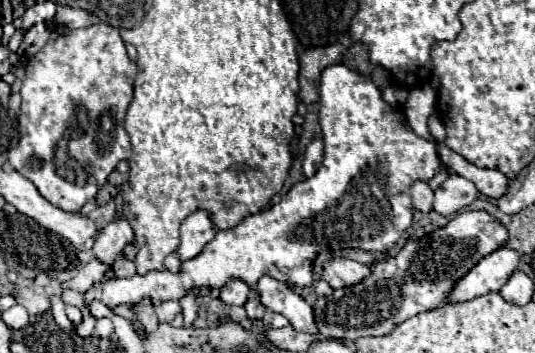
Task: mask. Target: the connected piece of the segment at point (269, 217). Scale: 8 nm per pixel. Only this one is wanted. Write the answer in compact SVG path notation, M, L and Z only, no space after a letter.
M334 65L334 79L336 85L330 85L330 81L320 81L320 127L322 127L322 141L324 141L324 161L322 167L316 171L312 179L306 179L302 183L296 183L280 203L272 205L268 211L262 209L258 213L252 213L242 219L236 227L230 227L226 231L218 231L216 237L204 247L204 251L182 263L182 269L178 273L164 271L150 271L146 275L132 275L132 277L112 277L106 281L94 283L84 297L84 307L90 307L92 301L100 301L106 307L114 309L120 305L136 307L142 299L150 299L152 305L158 305L162 301L178 301L188 291L202 291L202 289L220 289L232 279L244 281L248 287L256 289L256 283L262 275L270 275L276 281L282 281L290 287L310 287L312 285L312 263L314 259L328 251L336 249L364 249L370 253L386 253L394 247L394 243L402 237L402 234L412 223L412 201L408 195L408 189L414 181L430 181L438 169L440 159L436 153L436 147L430 141L422 141L412 133L408 121L394 111L380 95L376 85L356 73L348 71L344 65Z

